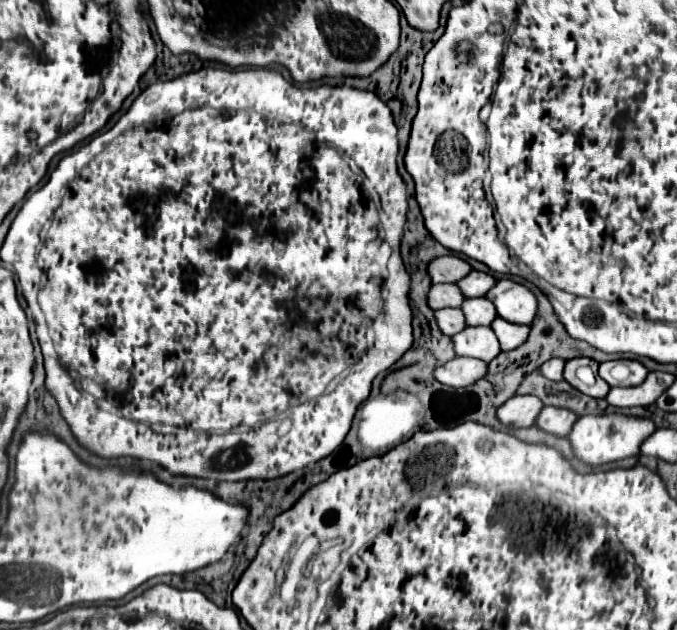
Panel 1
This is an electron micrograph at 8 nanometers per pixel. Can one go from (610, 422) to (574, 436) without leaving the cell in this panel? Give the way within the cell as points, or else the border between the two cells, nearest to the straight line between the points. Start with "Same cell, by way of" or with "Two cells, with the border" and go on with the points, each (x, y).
Same cell, by way of (595, 438)

